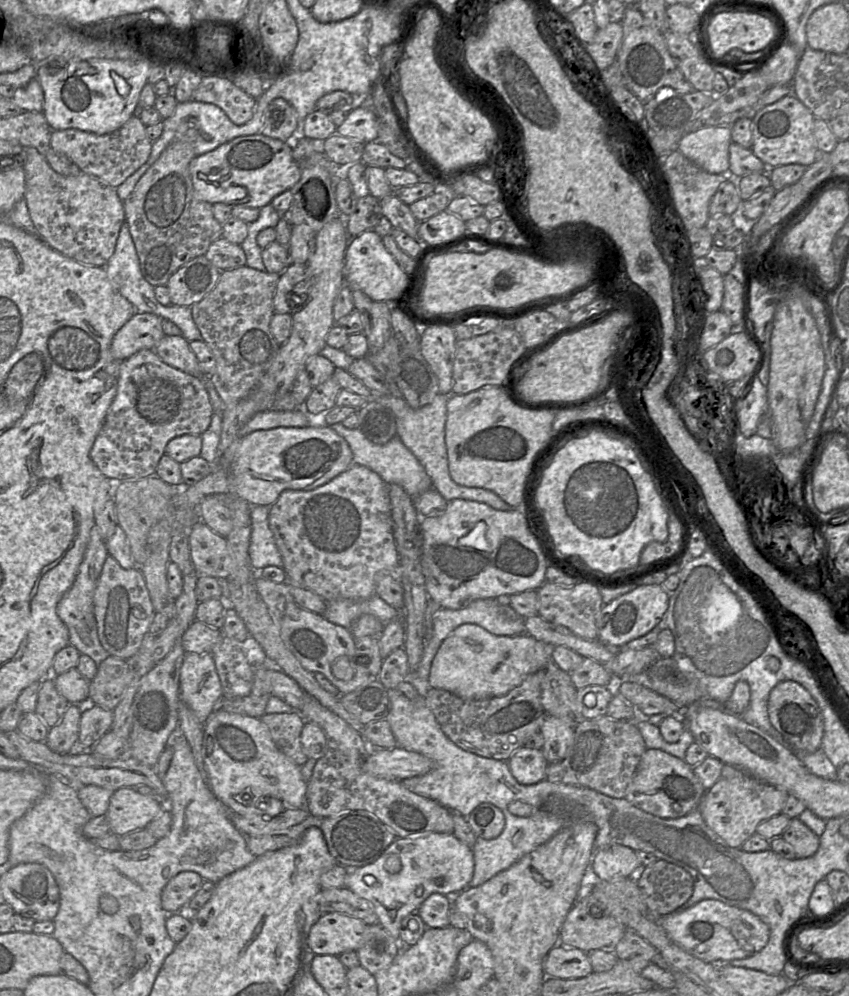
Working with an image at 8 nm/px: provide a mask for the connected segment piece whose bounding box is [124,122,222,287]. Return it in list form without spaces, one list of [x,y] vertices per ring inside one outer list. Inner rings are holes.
[[[184,122],[179,126],[175,138],[142,175],[124,201],[125,221],[136,248],[142,276],[154,287],[165,285],[181,266],[200,255],[205,255],[209,246],[222,237],[222,225],[213,215],[213,204],[195,197],[189,172],[189,163],[197,156],[194,152],[194,142],[197,139],[194,125],[192,122]]]

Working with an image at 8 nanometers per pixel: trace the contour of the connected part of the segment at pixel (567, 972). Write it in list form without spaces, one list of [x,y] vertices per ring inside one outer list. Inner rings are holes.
[[[554,946],[543,962],[547,977],[559,979],[583,978],[593,972],[587,953],[575,948]]]

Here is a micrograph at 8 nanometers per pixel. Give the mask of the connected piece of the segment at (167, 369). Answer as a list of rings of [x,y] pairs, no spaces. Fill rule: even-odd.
[[[154,349],[140,350],[121,362],[117,392],[90,457],[113,482],[155,475],[167,443],[185,434],[202,435],[214,413],[203,377],[169,366]]]

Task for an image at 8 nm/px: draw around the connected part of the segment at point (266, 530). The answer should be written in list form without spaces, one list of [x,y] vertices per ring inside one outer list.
[[[256,505],[251,508],[251,537],[249,557],[256,572],[266,566],[283,568],[281,554],[269,526],[270,507]]]

